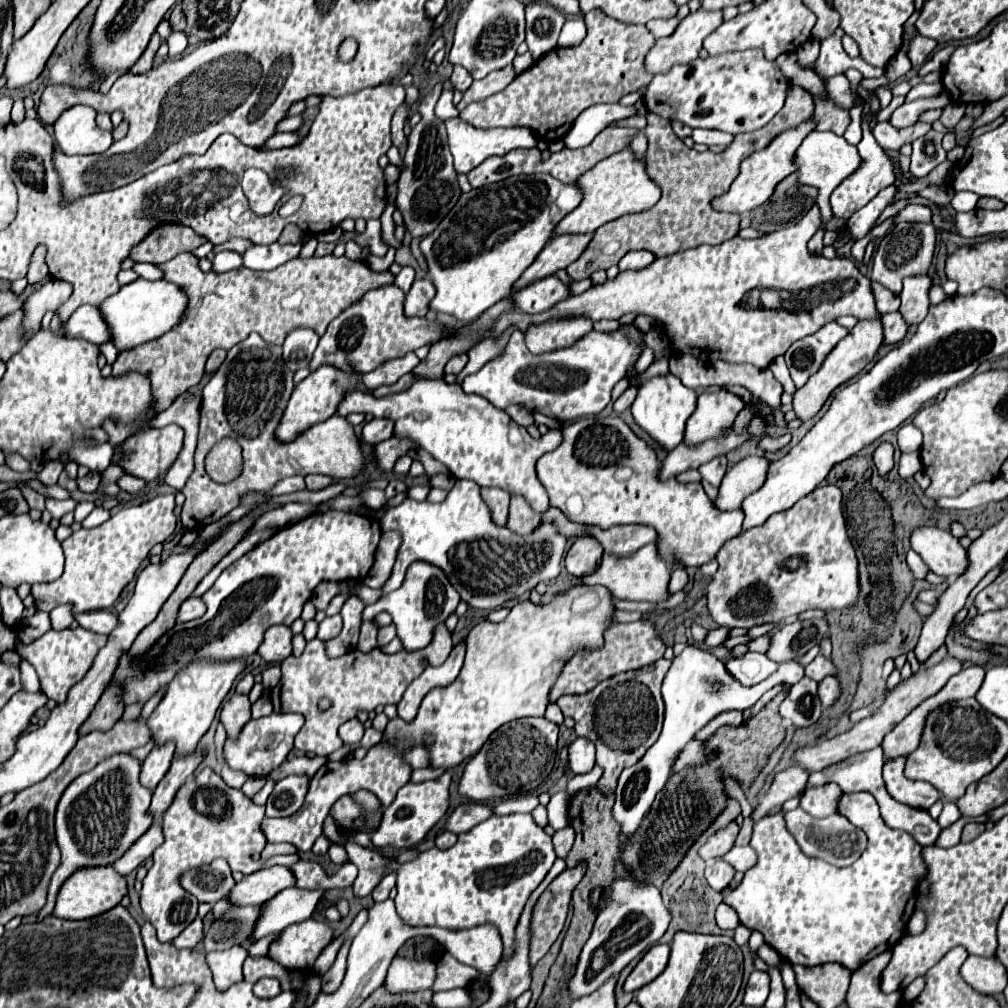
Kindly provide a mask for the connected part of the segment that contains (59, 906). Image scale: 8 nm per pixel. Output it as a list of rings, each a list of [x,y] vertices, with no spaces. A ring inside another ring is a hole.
[[[90,867],[88,871],[78,871],[76,875],[68,877],[58,893],[54,915],[60,919],[82,921],[96,915],[102,915],[114,909],[124,897],[128,895],[126,879],[114,871],[114,867]]]

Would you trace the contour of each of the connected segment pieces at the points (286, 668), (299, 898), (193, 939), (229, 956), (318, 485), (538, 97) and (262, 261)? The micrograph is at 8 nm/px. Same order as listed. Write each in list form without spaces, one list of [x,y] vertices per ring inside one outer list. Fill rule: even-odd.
[[[438,627],[432,647],[424,651],[416,651],[416,655],[408,655],[406,651],[386,655],[380,649],[370,651],[368,655],[360,651],[350,651],[340,659],[324,657],[324,641],[314,639],[306,645],[300,657],[288,657],[282,663],[282,679],[270,691],[270,701],[274,711],[280,713],[302,713],[306,717],[304,727],[296,735],[294,747],[316,755],[328,755],[340,749],[344,743],[338,737],[338,727],[352,719],[358,711],[372,711],[378,705],[398,705],[406,687],[426,669],[426,665],[438,667],[442,665],[452,651],[452,637],[446,627]],[[328,697],[332,701],[330,711],[318,711],[318,701]]]
[[[288,887],[270,899],[262,907],[262,917],[256,923],[254,939],[264,935],[272,935],[276,931],[284,931],[292,923],[300,923],[312,917],[318,901],[324,897],[324,889],[298,889]]]
[[[196,917],[196,919],[172,941],[172,945],[178,947],[178,949],[188,949],[188,947],[196,947],[202,939],[204,939],[204,933],[202,933],[202,919]]]
[[[232,947],[228,951],[214,951],[206,955],[218,991],[224,991],[230,985],[242,981],[242,963],[246,957],[248,951],[244,947]]]
[[[307,475],[305,478],[306,488],[310,491],[321,490],[330,484],[334,483],[335,480],[325,475]]]
[[[590,11],[584,19],[588,23],[588,33],[586,33],[586,39],[578,47],[552,49],[550,53],[540,57],[530,69],[522,71],[504,91],[490,95],[484,101],[470,103],[464,111],[460,111],[460,119],[468,121],[476,129],[528,127],[538,135],[538,139],[558,141],[568,133],[574,119],[584,109],[598,103],[618,103],[626,93],[648,87],[648,83],[652,81],[652,75],[644,67],[644,57],[656,43],[654,35],[644,25],[626,25],[604,15],[602,11]]]
[[[304,235],[296,245],[282,245],[282,243],[272,243],[272,245],[252,245],[242,253],[242,265],[252,269],[252,271],[270,271],[280,267],[282,263],[294,259],[300,255],[302,245],[312,239],[312,235]]]

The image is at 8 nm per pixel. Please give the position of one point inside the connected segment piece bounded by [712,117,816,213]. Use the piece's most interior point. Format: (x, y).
(760, 172)

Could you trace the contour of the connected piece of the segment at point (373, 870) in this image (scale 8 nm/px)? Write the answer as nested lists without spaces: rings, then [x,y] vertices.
[[[354,841],[346,843],[344,845],[350,861],[354,865],[358,865],[358,879],[354,881],[354,897],[366,897],[372,893],[372,889],[380,883],[382,879],[382,873],[384,873],[384,867],[390,859],[374,853],[374,851],[368,851],[360,845],[356,845]]]

